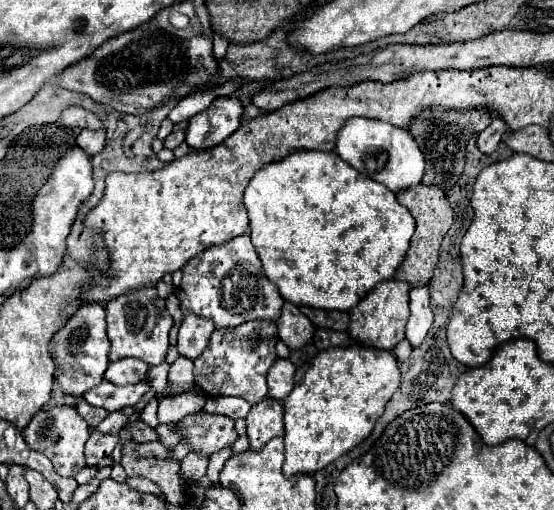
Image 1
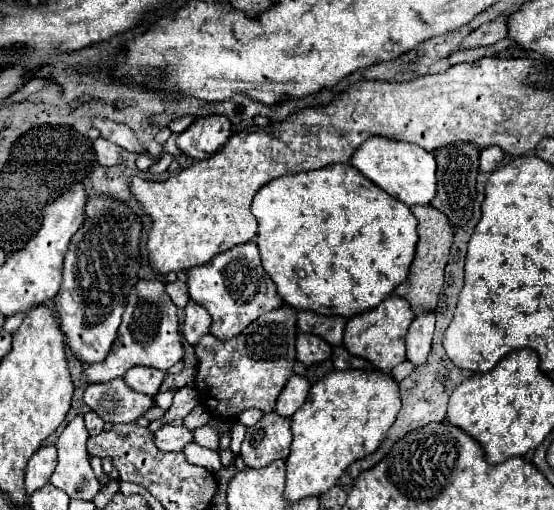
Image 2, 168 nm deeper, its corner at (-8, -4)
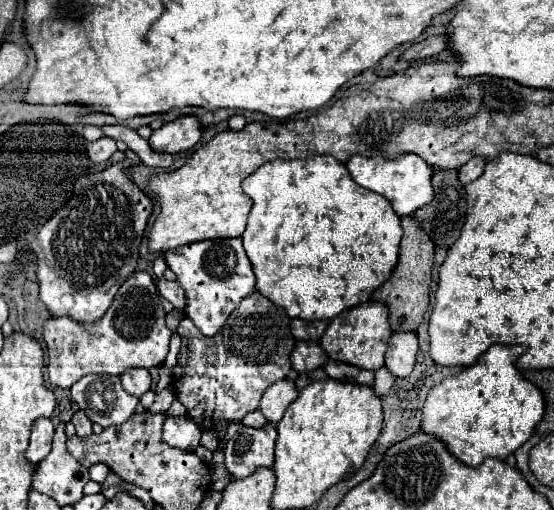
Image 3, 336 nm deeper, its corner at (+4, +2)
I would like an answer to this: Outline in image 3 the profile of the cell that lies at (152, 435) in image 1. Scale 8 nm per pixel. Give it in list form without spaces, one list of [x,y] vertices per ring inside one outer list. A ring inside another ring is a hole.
[[[188,416],[166,418],[164,422],[164,442],[174,448],[194,452],[200,444],[200,436],[200,428]]]

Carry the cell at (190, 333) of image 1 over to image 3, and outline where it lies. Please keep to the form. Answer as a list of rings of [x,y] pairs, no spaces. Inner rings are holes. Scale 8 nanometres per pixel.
[[[162,276],[162,278],[156,280],[156,286],[158,286],[158,292],[160,292],[166,300],[170,300],[170,302],[174,304],[174,308],[184,310],[184,306],[186,306],[186,296],[184,296],[182,286],[180,286],[176,280],[170,282],[170,280],[166,280],[166,278]]]

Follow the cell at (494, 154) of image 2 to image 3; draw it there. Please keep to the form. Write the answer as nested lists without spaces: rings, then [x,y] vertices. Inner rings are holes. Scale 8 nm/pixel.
[[[480,156],[472,158],[470,162],[466,162],[466,164],[458,170],[458,180],[460,180],[460,184],[468,184],[468,182],[476,180],[476,178],[484,172],[484,164],[486,164],[486,160],[480,158]]]

